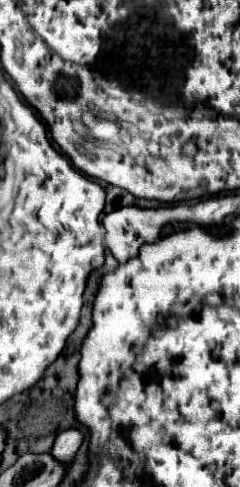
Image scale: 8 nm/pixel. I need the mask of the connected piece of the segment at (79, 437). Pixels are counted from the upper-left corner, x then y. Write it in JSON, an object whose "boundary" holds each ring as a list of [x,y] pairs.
{"boundary":[[[78,428],[62,430],[56,436],[56,442],[54,442],[54,448],[50,454],[54,454],[54,458],[60,462],[72,462],[82,442],[84,442],[84,432],[80,432]]]}

